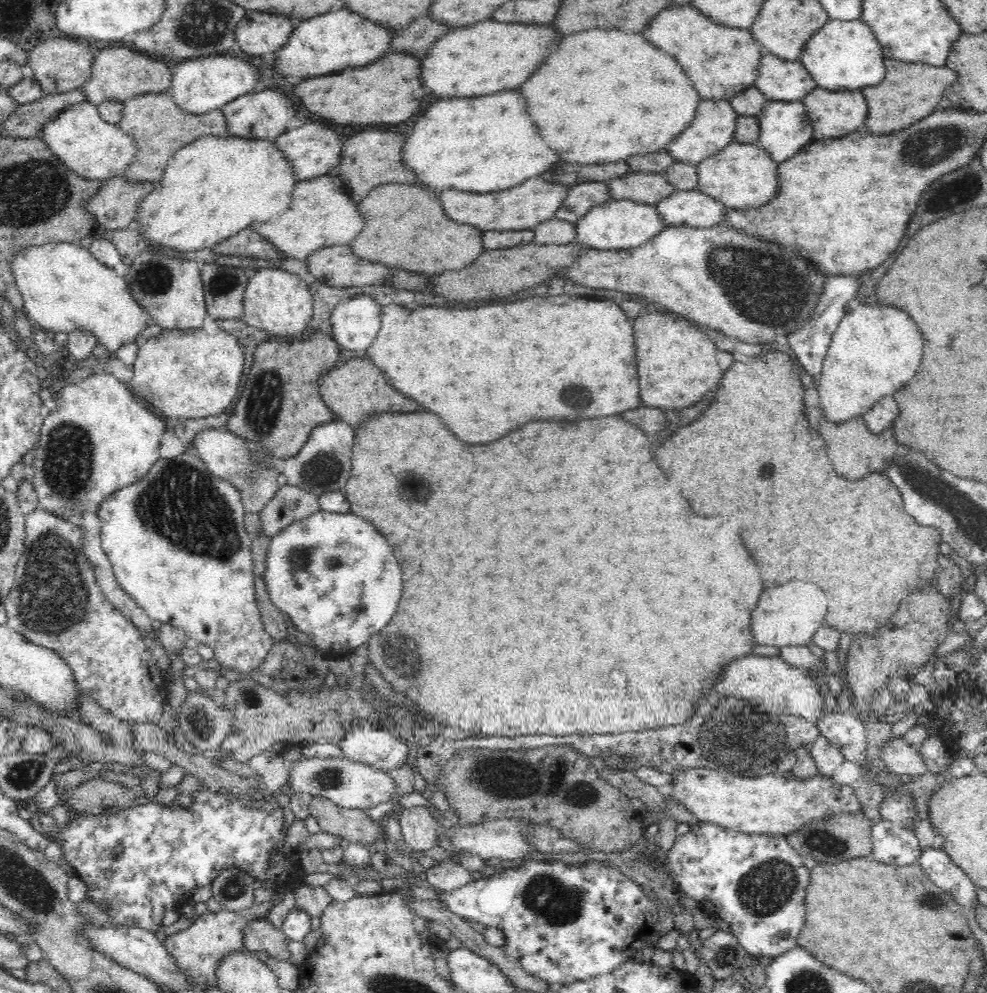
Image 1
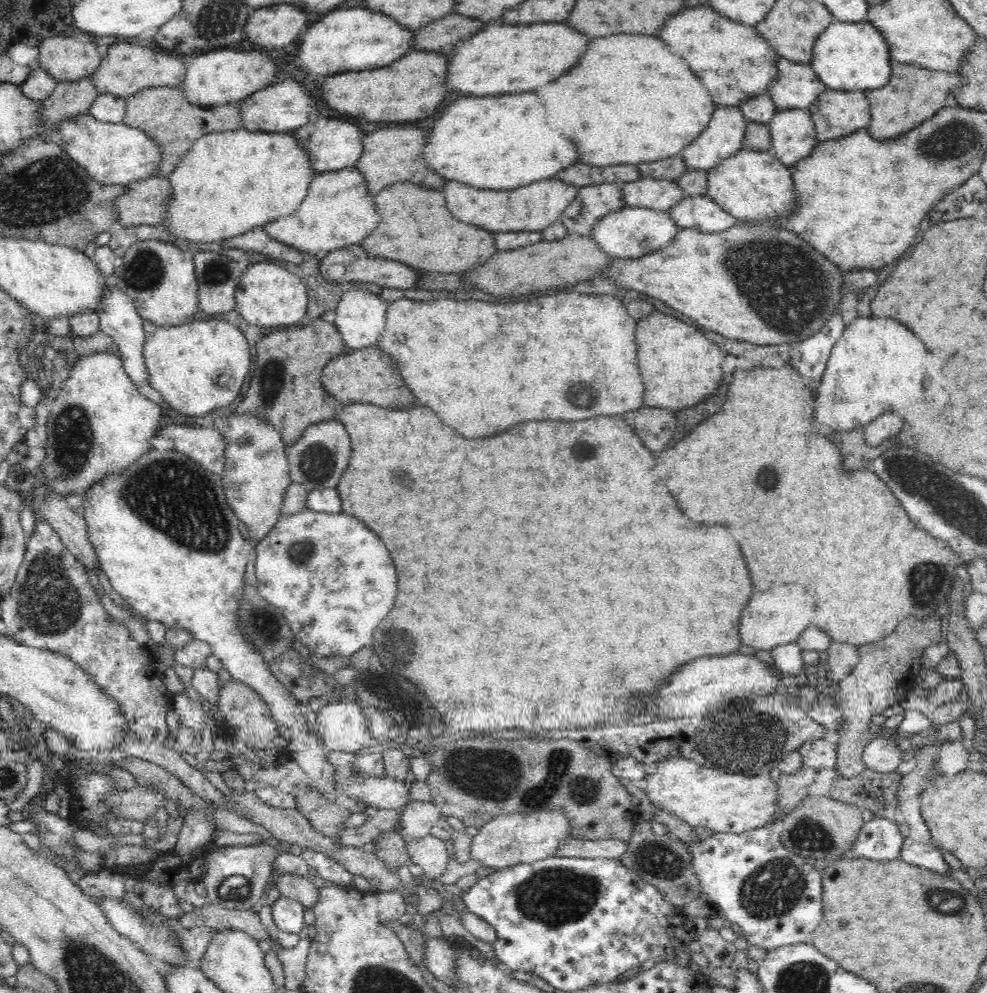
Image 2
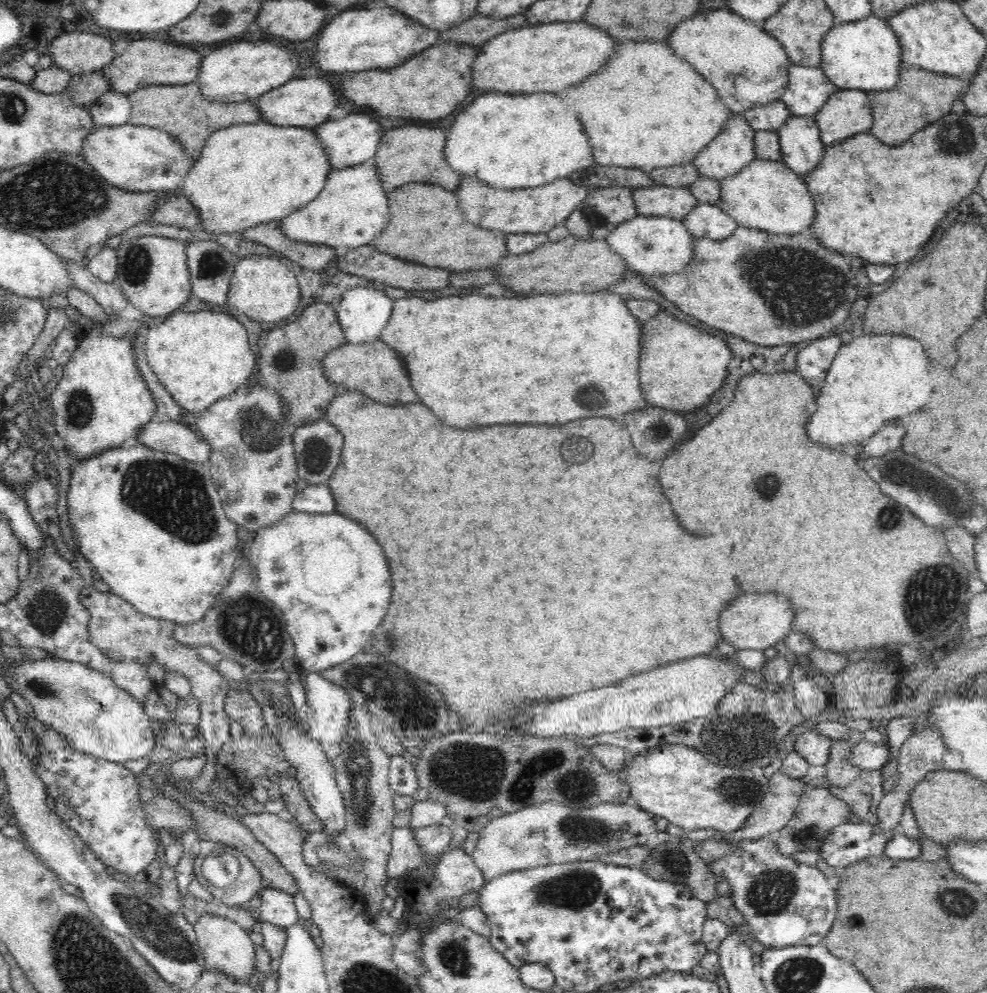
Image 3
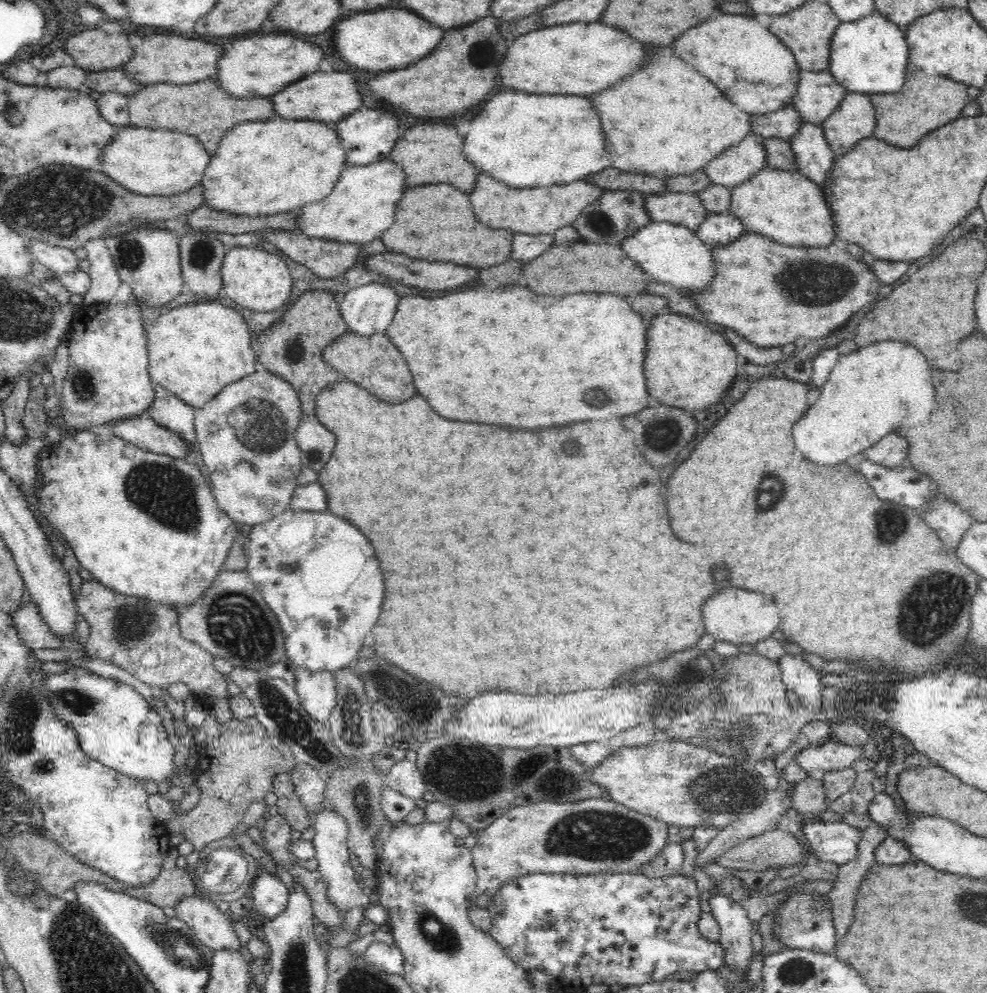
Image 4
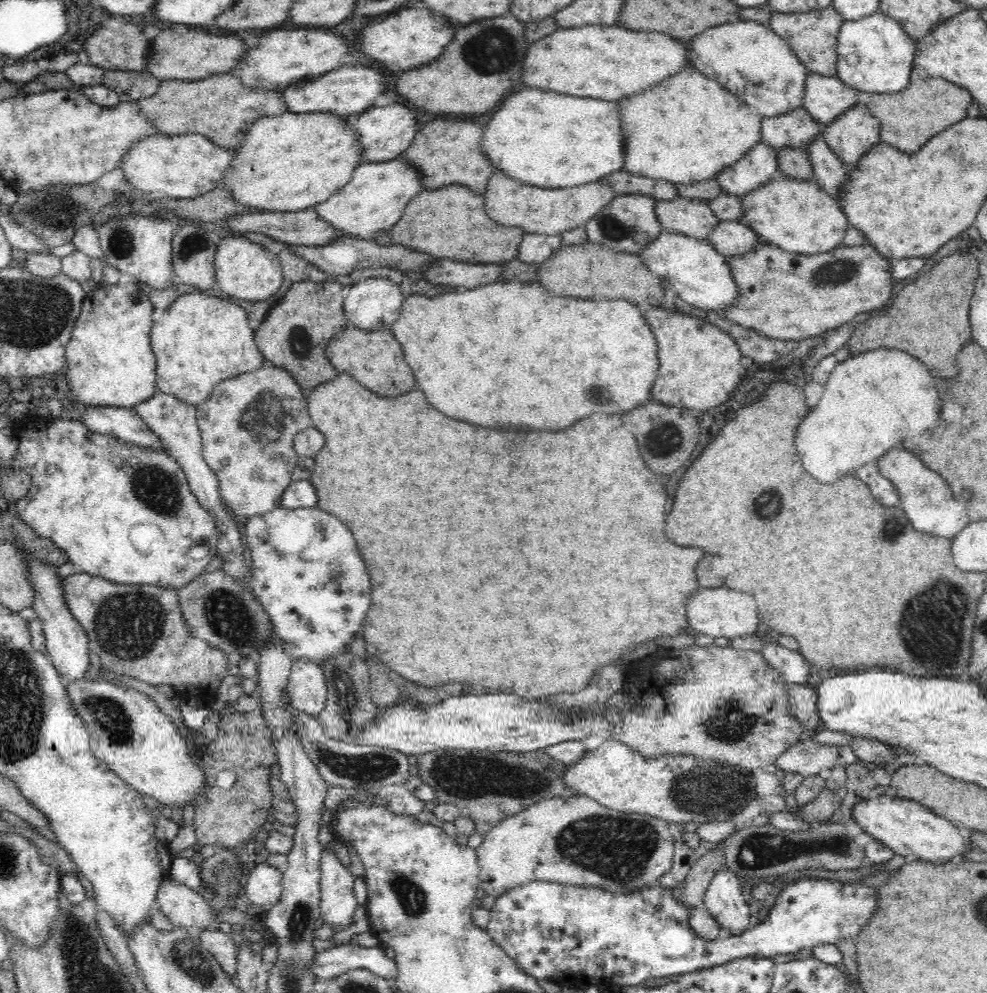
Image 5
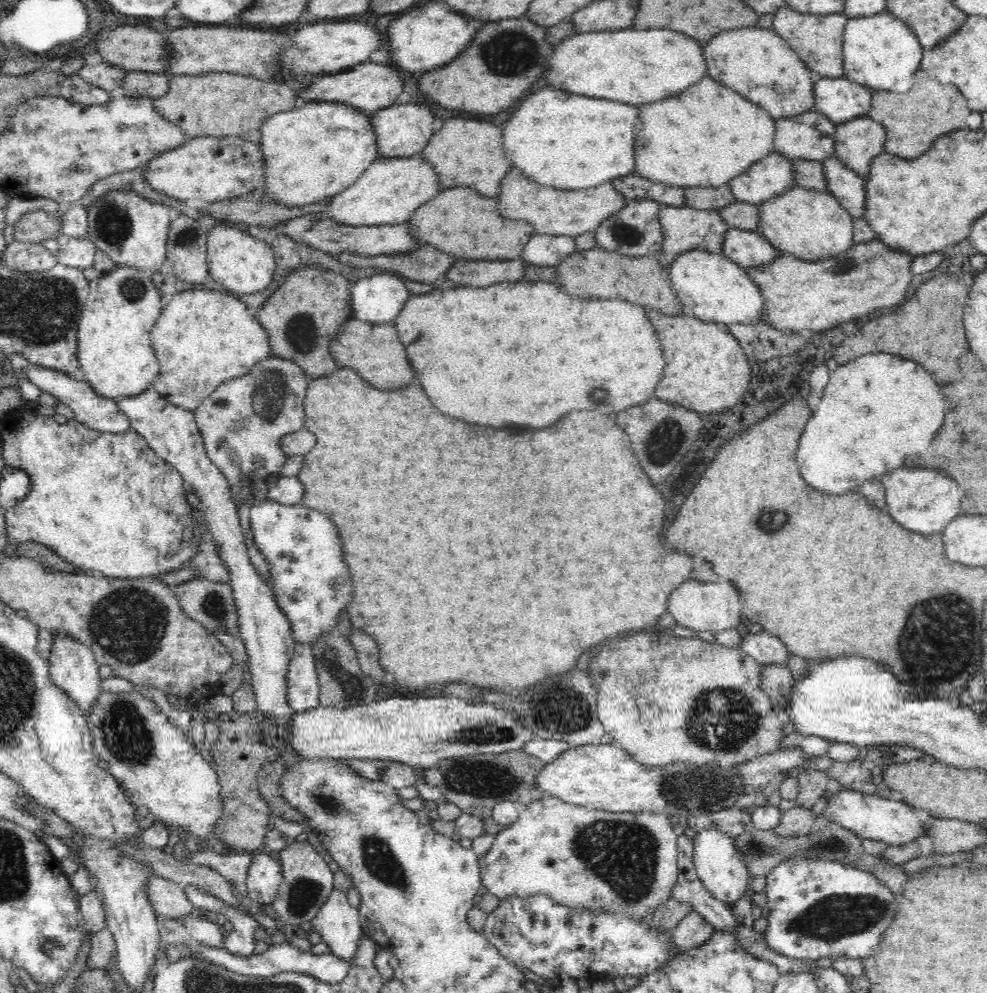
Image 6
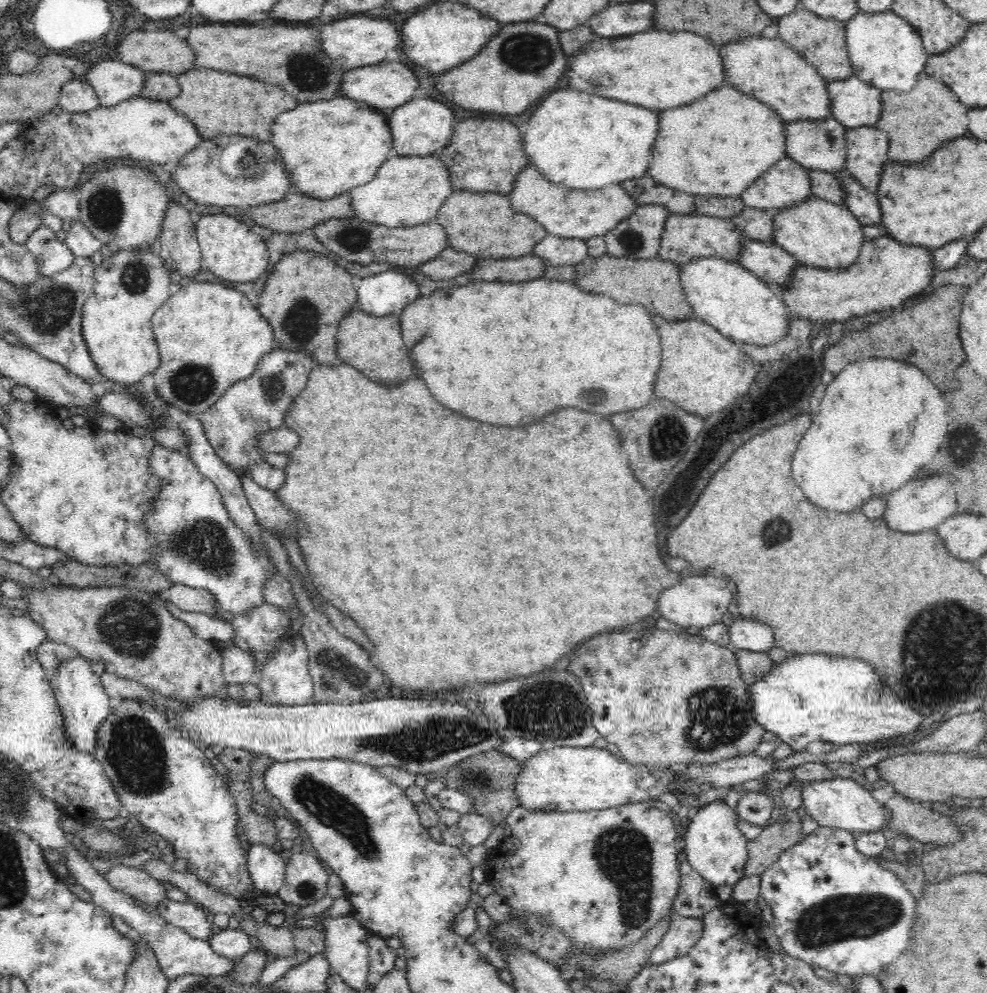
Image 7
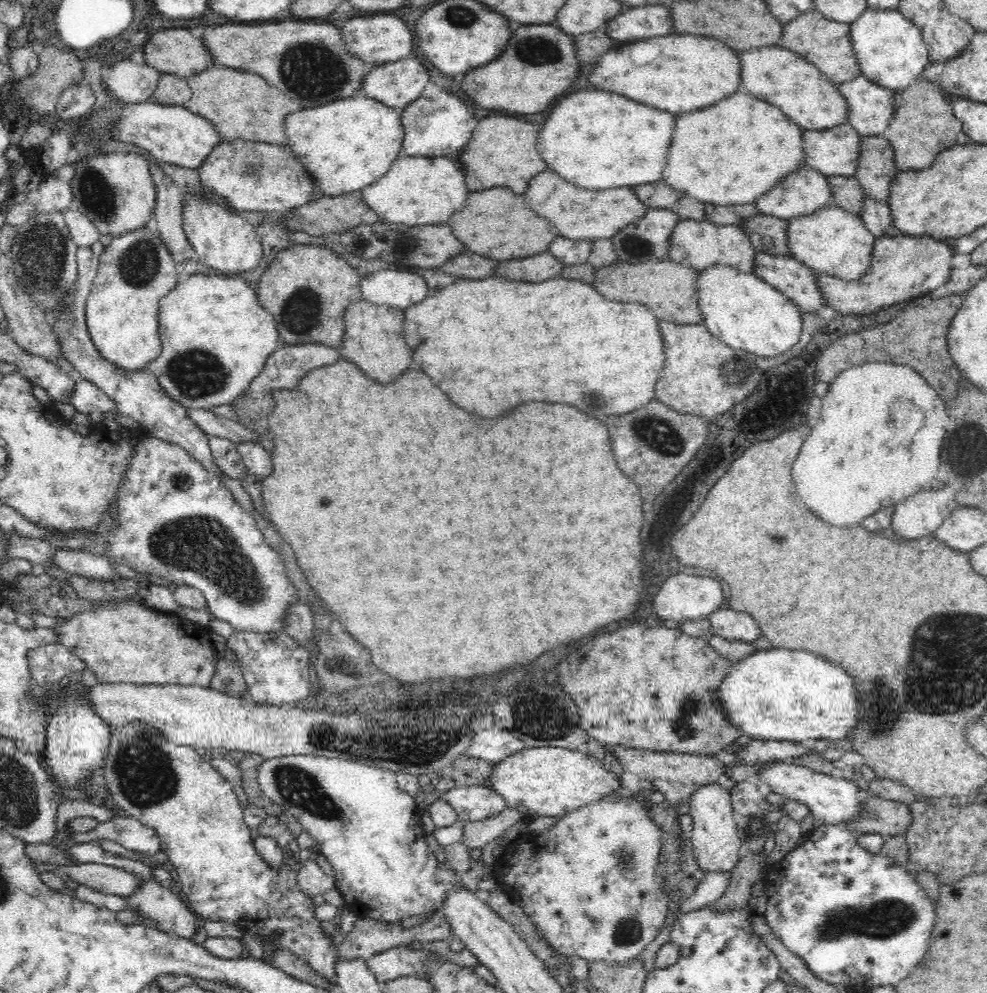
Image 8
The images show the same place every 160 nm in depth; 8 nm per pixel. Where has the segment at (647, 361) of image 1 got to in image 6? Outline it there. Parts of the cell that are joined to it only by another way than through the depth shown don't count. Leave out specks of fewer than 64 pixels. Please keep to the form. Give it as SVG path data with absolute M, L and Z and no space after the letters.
M647 308L646 314L658 334L666 358L666 372L656 388L656 398L678 402L680 406L706 414L734 406L746 392L751 379L749 359L746 360L738 339L722 325L696 318L688 312L667 315Z

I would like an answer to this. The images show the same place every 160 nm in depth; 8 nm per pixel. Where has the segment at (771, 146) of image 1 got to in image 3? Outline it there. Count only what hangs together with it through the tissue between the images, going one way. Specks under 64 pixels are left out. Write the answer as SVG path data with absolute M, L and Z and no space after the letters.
M790 115L777 130L781 161L797 175L804 176L822 158L825 144L815 117Z

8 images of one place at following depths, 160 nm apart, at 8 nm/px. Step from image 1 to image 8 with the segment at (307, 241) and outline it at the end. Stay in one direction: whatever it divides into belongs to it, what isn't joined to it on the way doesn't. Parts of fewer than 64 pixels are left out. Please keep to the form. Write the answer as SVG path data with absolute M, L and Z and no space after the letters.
M398 156L392 166L376 182L361 190L361 199L372 213L378 215L383 223L405 225L410 227L436 225L450 218L450 210L454 206L462 206L462 198L466 198L466 186L462 186L463 170L458 170L459 162L450 156L406 157Z

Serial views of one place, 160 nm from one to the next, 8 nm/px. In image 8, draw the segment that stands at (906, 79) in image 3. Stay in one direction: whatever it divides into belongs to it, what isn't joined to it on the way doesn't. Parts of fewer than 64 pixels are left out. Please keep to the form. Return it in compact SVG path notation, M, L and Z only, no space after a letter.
M916 80L908 89L896 90L895 96L890 122L882 134L890 140L895 167L898 171L926 168L930 162L934 162L938 152L946 150L952 142L958 142L962 120L954 116L952 98L944 94L942 88L934 82Z

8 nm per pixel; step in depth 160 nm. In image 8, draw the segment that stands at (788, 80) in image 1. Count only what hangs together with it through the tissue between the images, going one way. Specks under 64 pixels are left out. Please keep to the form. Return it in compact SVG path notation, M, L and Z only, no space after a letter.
M861 74L836 87L847 104L845 122L853 126L860 137L882 136L893 113L895 91L882 88Z

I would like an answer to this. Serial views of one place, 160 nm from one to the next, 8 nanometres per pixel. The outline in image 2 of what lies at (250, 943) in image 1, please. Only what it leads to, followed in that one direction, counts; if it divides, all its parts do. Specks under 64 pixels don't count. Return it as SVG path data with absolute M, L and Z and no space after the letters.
M208 902L202 907L194 907L192 912L182 914L178 921L180 926L186 928L208 925L216 931L239 930L245 932L258 942L270 940L266 926L260 922L258 913L253 910L222 908L218 904Z

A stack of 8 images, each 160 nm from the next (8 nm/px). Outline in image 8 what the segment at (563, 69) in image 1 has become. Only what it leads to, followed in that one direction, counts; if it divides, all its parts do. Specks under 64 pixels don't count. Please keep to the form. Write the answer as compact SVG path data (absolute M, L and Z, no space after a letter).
M738 88L702 110L676 116L662 180L703 203L753 203L766 186L804 165L802 131L777 106Z

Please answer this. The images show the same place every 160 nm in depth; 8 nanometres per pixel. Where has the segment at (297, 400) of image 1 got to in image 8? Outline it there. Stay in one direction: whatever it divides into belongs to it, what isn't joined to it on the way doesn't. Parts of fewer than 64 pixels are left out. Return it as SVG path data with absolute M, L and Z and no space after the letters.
M291 244L276 254L276 258L270 262L262 274L261 282L256 289L257 299L259 304L273 317L281 344L306 345L314 343L338 350L342 345L345 333L343 316L346 309L362 299L360 286L362 275L362 273L354 271L342 256L331 250L313 245Z

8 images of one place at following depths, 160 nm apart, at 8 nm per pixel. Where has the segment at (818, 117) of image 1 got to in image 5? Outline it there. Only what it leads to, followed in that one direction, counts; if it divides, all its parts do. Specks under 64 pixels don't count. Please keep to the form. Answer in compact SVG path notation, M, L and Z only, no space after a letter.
M856 101L842 114L839 114L830 124L825 125L824 138L830 148L837 154L845 170L852 170L858 159L866 152L868 147L879 142L878 130L880 122L862 101Z

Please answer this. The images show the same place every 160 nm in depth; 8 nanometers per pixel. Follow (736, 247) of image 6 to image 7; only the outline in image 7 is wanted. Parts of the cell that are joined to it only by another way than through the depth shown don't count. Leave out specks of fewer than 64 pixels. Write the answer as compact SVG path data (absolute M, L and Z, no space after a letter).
M743 237L735 258L740 266L768 284L783 284L799 262L781 246Z

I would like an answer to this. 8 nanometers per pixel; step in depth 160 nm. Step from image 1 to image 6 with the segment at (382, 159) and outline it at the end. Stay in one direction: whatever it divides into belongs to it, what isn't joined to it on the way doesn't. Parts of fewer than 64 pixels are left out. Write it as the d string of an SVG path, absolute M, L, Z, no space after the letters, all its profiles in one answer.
M468 118L446 120L420 153L426 162L432 164L436 176L440 178L438 186L470 186L482 196L496 196L498 182L510 168L510 162L506 162L506 158L502 158L502 150L498 150L498 128L488 122L476 122Z

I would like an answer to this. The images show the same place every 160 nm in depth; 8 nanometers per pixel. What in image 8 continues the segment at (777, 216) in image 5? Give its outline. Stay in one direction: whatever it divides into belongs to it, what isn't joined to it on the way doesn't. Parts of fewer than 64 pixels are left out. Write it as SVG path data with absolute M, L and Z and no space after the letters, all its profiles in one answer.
M830 204L818 207L812 214L790 218L787 222L790 256L809 266L814 274L829 274L842 279L858 279L866 274L876 237L866 228L860 216Z

